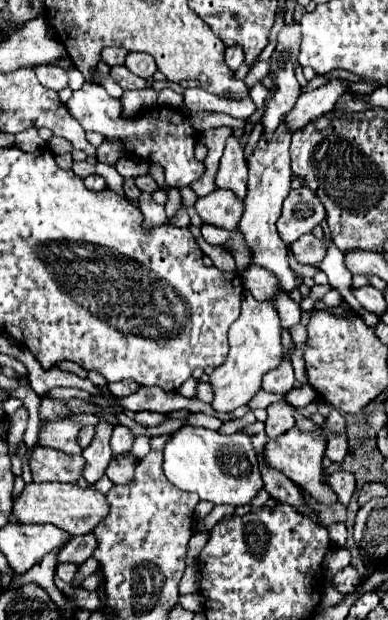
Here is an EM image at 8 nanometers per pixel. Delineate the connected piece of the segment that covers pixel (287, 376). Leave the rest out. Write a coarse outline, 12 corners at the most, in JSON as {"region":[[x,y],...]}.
{"region":[[293,348],[287,358],[263,376],[261,388],[273,394],[287,394],[295,376],[291,366]]}

